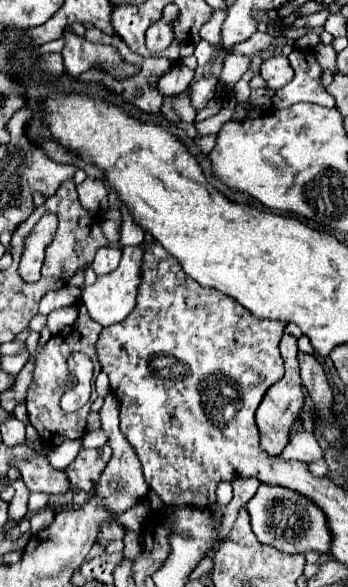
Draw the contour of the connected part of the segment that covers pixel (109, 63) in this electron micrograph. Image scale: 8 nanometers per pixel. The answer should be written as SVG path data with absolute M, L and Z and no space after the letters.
M65 32L65 48L63 60L69 76L77 76L87 72L89 68L97 68L105 74L111 74L115 80L125 80L139 72L139 66L125 64L121 54L113 46L91 44L85 38L79 38L71 32Z

